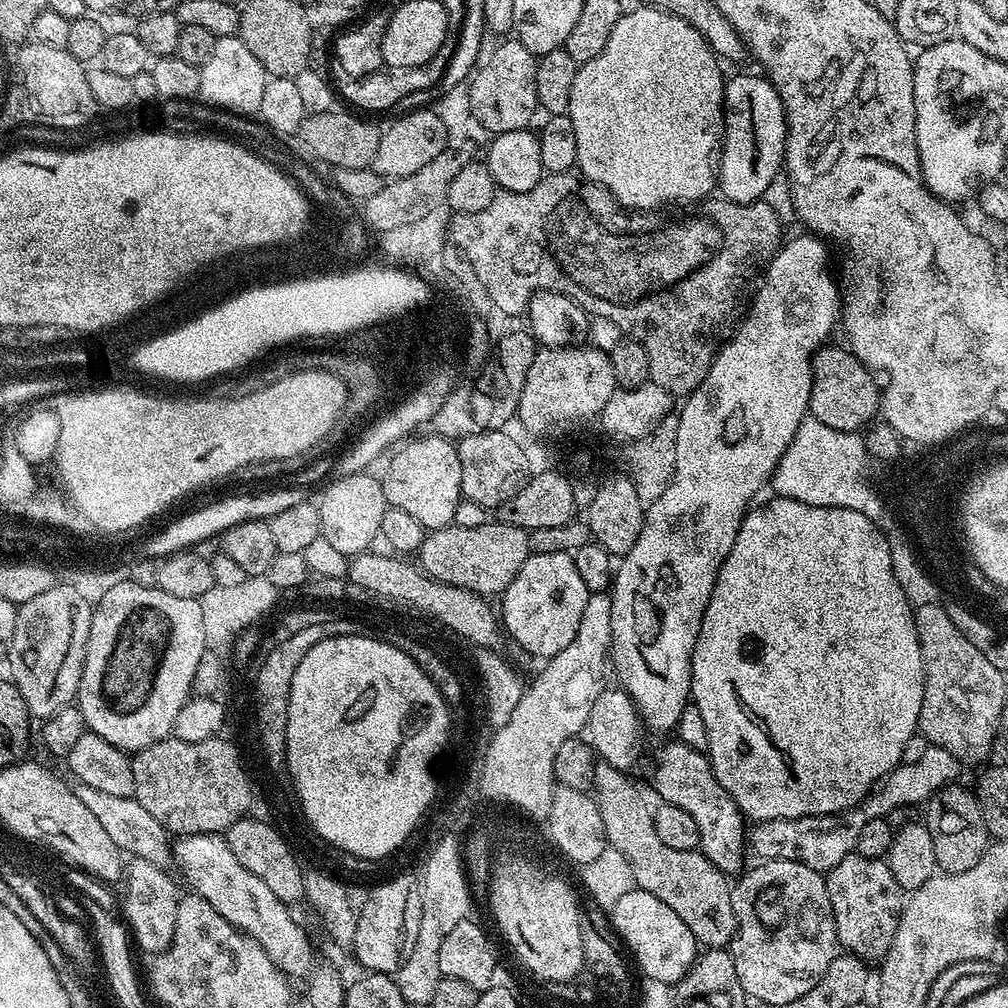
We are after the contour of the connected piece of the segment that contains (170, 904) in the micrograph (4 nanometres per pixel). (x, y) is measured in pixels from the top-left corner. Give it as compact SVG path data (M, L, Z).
M137 858L126 868L128 885L124 888L123 919L134 937L135 947L139 951L141 948L144 952L152 952L151 954L159 954L168 949L174 938L174 922L178 918L181 893L176 892L175 884L164 872L167 871L161 865Z

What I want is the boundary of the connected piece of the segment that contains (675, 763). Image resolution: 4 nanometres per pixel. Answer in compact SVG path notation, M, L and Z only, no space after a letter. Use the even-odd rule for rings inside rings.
M679 742L668 744L656 760L656 773L652 780L656 783L656 792L663 803L682 806L682 810L687 810L694 822L698 822L699 851L703 852L705 858L726 874L739 873L745 867L746 817L732 795L716 780L712 773L712 761L707 755L695 752L690 746Z

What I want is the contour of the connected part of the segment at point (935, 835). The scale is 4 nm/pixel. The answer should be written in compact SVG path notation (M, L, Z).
M953 782L947 788L940 789L926 804L926 809L928 808L926 823L930 830L930 839L934 841L936 867L944 874L965 872L978 866L978 858L982 858L990 843L975 791L968 789L967 792L958 785L959 783Z

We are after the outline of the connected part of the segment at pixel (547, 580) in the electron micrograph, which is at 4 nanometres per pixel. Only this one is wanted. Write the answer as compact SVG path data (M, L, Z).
M537 552L529 555L514 582L510 582L508 589L502 593L503 631L508 631L513 642L532 656L556 656L574 642L589 595L586 582L582 582L582 574L578 574L578 566L574 566L569 553Z

